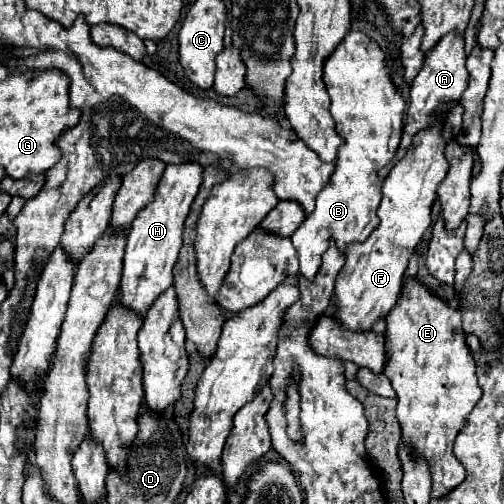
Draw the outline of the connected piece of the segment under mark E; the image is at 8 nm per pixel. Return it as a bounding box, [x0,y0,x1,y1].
[384,276,482,498]

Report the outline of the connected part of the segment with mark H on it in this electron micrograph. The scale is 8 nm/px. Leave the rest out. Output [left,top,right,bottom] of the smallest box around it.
[118,164,202,316]

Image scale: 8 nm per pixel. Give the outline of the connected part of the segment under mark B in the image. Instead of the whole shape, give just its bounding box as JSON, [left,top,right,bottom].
[290,30,404,278]

